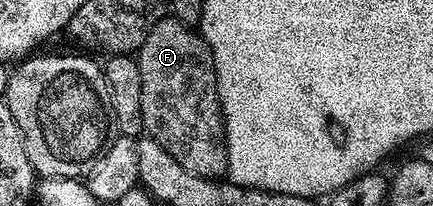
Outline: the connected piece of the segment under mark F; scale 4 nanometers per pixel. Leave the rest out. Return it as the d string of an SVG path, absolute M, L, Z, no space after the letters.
M165 16L155 22L138 51L141 72L141 124L143 133L162 146L194 176L220 180L228 173L228 145L224 135L224 113L216 91L216 73L212 53L195 29L183 26L178 19Z

